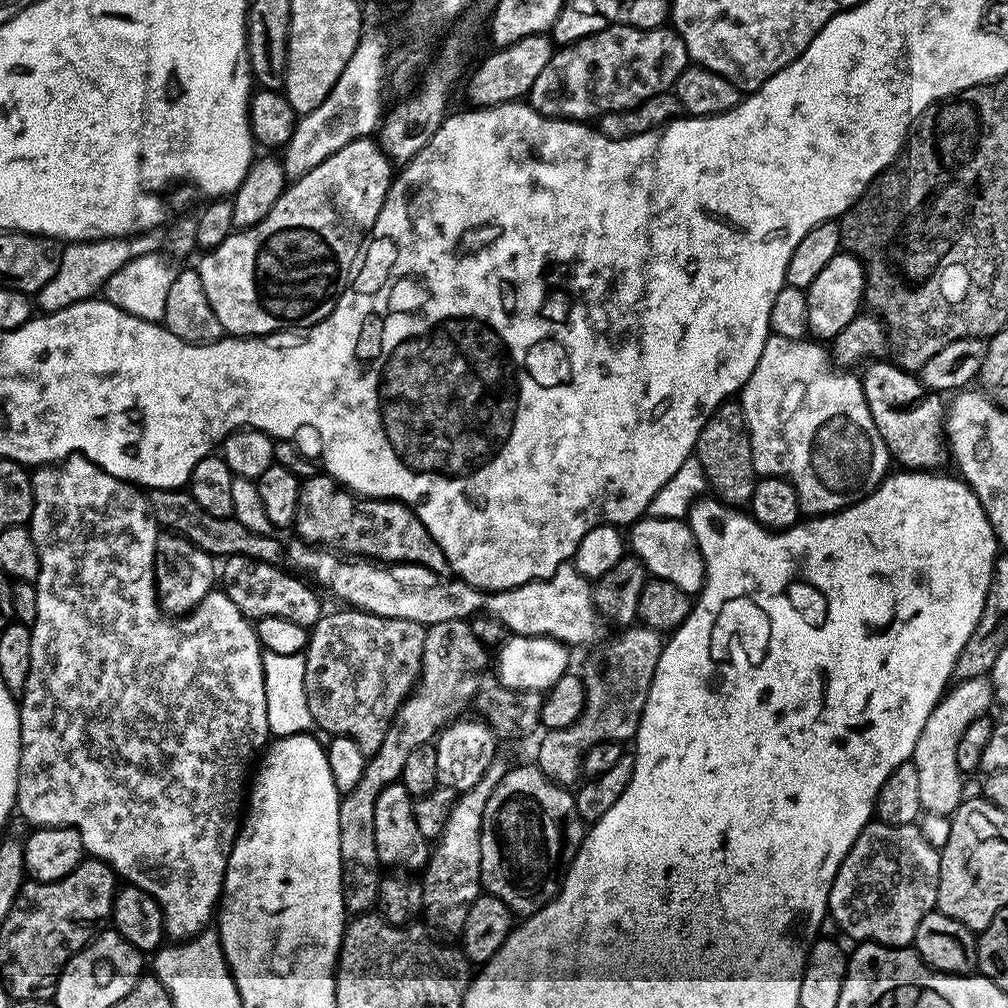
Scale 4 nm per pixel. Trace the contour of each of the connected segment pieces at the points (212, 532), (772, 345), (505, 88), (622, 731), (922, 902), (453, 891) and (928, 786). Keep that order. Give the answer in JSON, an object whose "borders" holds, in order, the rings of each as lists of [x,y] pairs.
{"borders":[[[[154,488],[147,493],[147,498],[148,507],[152,509],[152,517],[156,519],[156,523],[161,529],[175,532],[176,535],[186,538],[194,546],[206,550],[213,558],[224,558],[229,554],[247,554],[255,560],[265,560],[268,564],[279,565],[281,563],[282,544],[275,540],[275,535],[255,536],[253,532],[246,530],[246,526],[242,526],[242,522],[235,520],[232,515],[226,518],[218,518],[214,514],[206,514],[206,510],[202,510],[202,506],[198,506],[198,502],[194,502],[194,498],[186,490]]],[[[769,335],[768,341],[762,346],[762,358],[758,358],[758,366],[754,366],[754,374],[744,384],[738,393],[738,403],[742,406],[744,417],[748,423],[750,434],[750,446],[754,458],[754,470],[757,477],[761,476],[783,476],[791,482],[798,494],[801,513],[805,517],[828,516],[831,512],[840,512],[850,507],[855,501],[870,493],[883,482],[884,477],[889,475],[890,457],[886,442],[882,442],[882,434],[878,434],[878,426],[874,426],[874,418],[870,414],[870,406],[864,397],[864,385],[861,377],[856,376],[852,370],[841,370],[834,363],[829,349],[823,343],[813,342],[811,339],[791,340],[785,336]]],[[[551,35],[522,38],[505,48],[496,48],[477,66],[468,80],[468,100],[472,108],[493,108],[499,104],[515,104],[527,97],[530,86],[542,74],[554,51]]],[[[628,626],[617,632],[613,640],[605,639],[589,651],[593,652],[588,656],[588,665],[582,669],[586,706],[576,723],[545,731],[536,748],[536,767],[555,784],[572,786],[581,779],[582,761],[590,746],[604,740],[631,741],[636,735],[666,640],[653,628],[643,626]]],[[[870,822],[858,834],[858,838],[854,842],[854,846],[850,846],[850,850],[846,854],[846,858],[842,862],[842,866],[838,866],[838,874],[832,883],[832,889],[828,895],[828,910],[831,919],[836,921],[837,929],[841,933],[845,932],[850,939],[856,940],[852,942],[871,942],[873,944],[887,944],[889,948],[908,948],[916,939],[916,931],[918,930],[918,922],[922,922],[922,918],[926,918],[928,912],[936,908],[936,895],[938,894],[938,878],[940,877],[940,854],[930,842],[926,842],[926,838],[922,834],[922,830],[916,824],[882,824],[879,822]]],[[[494,762],[486,770],[486,774],[482,774],[482,778],[474,786],[470,786],[470,790],[457,795],[454,806],[450,810],[450,818],[446,818],[446,826],[431,849],[427,866],[422,869],[423,919],[437,933],[445,932],[446,935],[452,936],[448,938],[459,937],[462,922],[466,922],[466,914],[470,911],[470,906],[474,906],[476,899],[482,895],[480,882],[482,814],[486,810],[486,802],[490,794],[494,794],[498,782],[502,782],[502,778],[508,773],[509,765],[500,763]]],[[[975,676],[974,678],[970,678],[969,680],[960,680],[957,683],[957,688],[953,687],[951,690],[945,691],[944,695],[940,697],[939,702],[934,706],[934,710],[930,714],[930,718],[926,718],[926,726],[922,726],[922,734],[918,734],[918,742],[914,746],[914,750],[912,751],[911,763],[916,765],[916,769],[918,770],[918,794],[920,795],[920,807],[923,809],[925,813],[934,815],[934,816],[947,816],[951,817],[952,813],[955,812],[956,807],[959,806],[960,801],[965,799],[966,791],[964,792],[964,784],[962,781],[962,774],[958,770],[958,750],[956,747],[958,746],[958,738],[962,738],[962,734],[966,734],[966,726],[970,726],[970,722],[974,722],[980,716],[988,716],[990,710],[988,707],[993,707],[994,701],[992,698],[992,682],[988,676]]]]}

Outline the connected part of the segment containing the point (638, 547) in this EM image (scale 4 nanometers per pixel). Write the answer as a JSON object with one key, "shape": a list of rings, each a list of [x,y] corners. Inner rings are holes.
{"shape":[[[648,514],[630,528],[630,552],[657,580],[674,582],[683,592],[696,594],[704,586],[704,560],[696,547],[694,534],[683,519],[663,520]]]}

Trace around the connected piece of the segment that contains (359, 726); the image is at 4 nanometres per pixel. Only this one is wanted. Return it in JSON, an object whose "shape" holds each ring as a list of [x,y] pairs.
{"shape":[[[359,610],[332,612],[321,615],[319,622],[311,628],[305,655],[305,698],[317,729],[333,737],[345,736],[361,747],[366,757],[374,755],[394,714],[402,706],[420,678],[422,646],[425,625],[409,620],[395,620],[375,616]]]}

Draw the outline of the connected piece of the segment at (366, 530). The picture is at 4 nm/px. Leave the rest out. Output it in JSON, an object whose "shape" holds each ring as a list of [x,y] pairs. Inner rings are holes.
{"shape":[[[327,474],[301,479],[294,532],[299,539],[313,546],[327,546],[337,553],[347,554],[352,558],[367,558],[385,564],[420,564],[426,570],[433,572],[437,578],[447,577],[450,572],[450,565],[442,546],[438,546],[430,530],[426,530],[426,526],[408,505],[401,504],[399,500],[365,498],[348,491],[344,485]]]}

